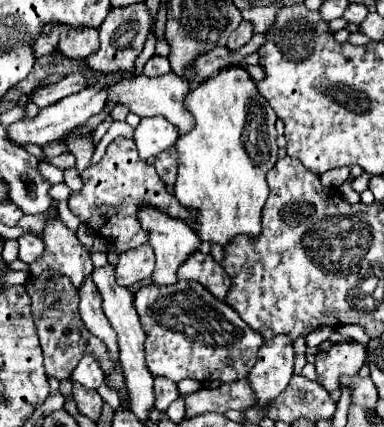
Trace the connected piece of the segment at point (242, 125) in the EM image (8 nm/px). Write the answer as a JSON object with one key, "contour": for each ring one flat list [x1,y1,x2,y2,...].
{"contour":[[239,66,219,70,217,76,189,92,185,108,195,118,195,128,177,140,179,174,175,196,183,208,195,210,193,230,201,242,227,246,237,234,257,238,261,210,269,196,265,174,277,162,275,112,259,96,255,82]]}

